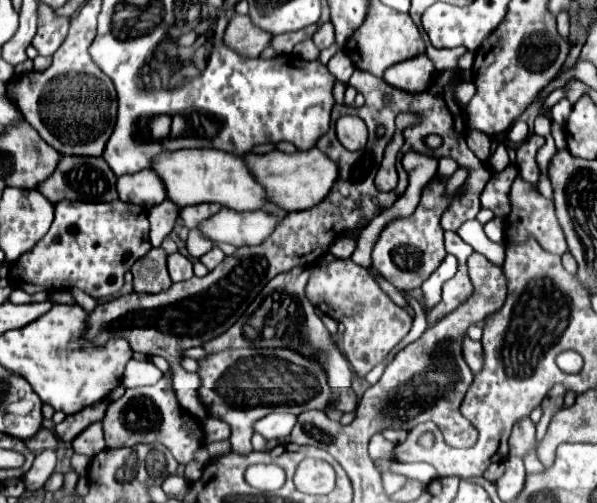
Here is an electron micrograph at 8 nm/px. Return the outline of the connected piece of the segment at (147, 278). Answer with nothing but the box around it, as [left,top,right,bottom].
[131,248,173,294]

